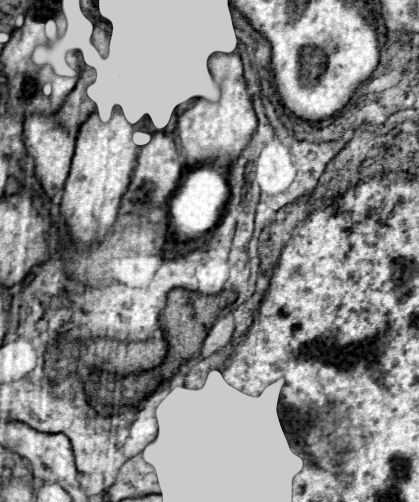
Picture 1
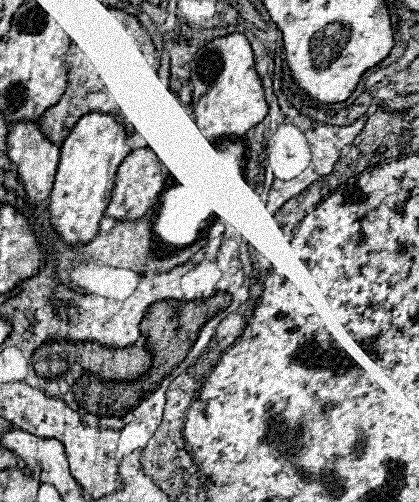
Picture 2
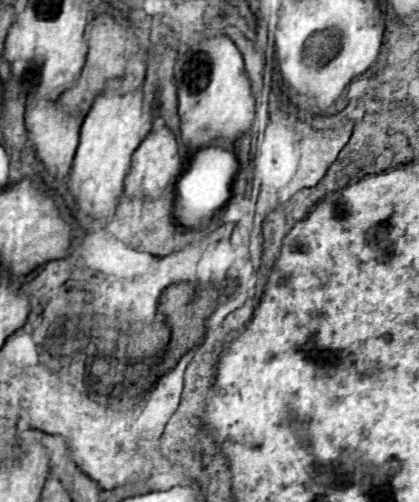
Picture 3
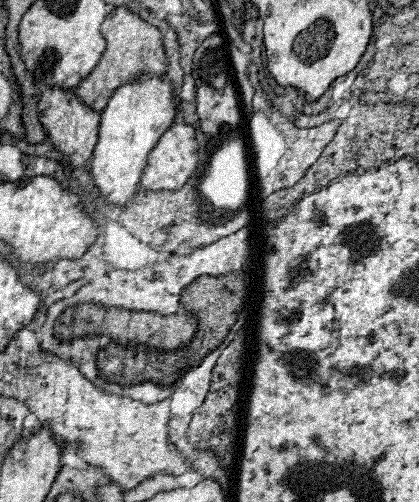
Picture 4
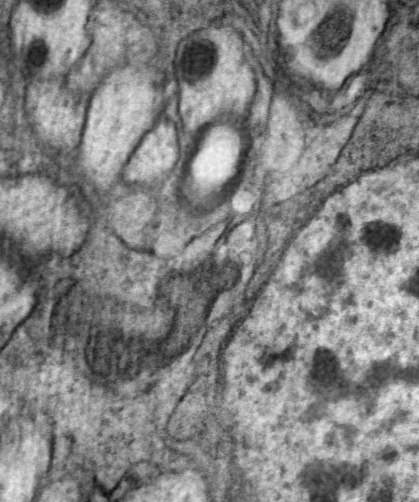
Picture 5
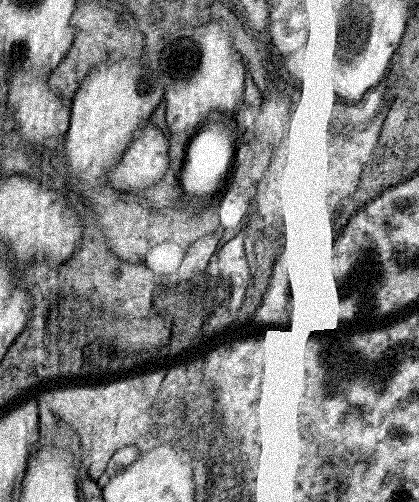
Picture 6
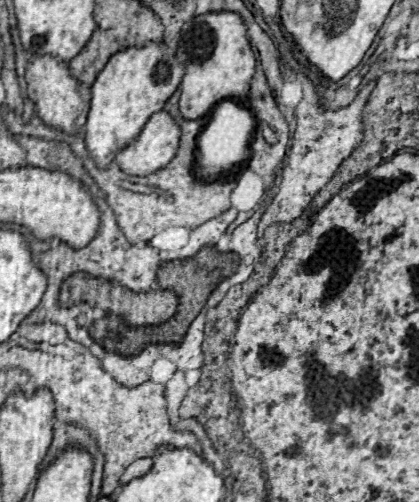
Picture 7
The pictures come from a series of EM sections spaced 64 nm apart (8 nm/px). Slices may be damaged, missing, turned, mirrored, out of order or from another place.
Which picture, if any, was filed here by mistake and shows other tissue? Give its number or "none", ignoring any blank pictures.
none

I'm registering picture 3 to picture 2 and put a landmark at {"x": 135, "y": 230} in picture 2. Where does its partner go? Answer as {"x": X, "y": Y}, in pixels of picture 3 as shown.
{"x": 153, "y": 213}

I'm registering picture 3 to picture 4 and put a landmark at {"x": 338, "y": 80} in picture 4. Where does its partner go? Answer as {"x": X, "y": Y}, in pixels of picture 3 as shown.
{"x": 352, "y": 79}

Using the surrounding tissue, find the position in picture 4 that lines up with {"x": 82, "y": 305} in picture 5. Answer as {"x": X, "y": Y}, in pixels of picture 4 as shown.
{"x": 92, "y": 305}

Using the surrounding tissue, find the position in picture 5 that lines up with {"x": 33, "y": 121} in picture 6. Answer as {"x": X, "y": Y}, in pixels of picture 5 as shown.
{"x": 52, "y": 116}

